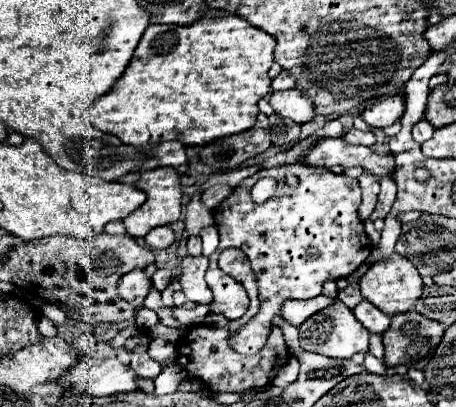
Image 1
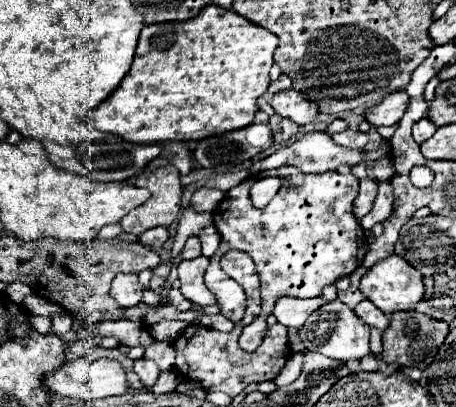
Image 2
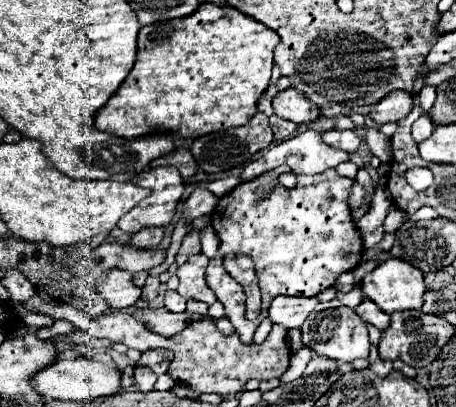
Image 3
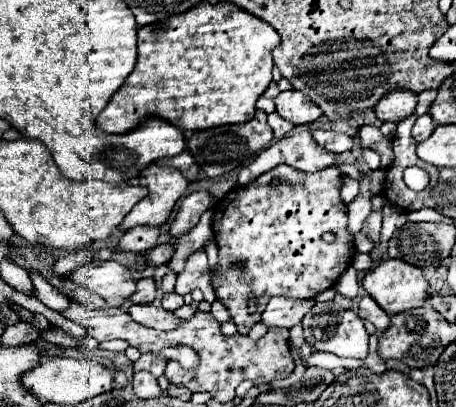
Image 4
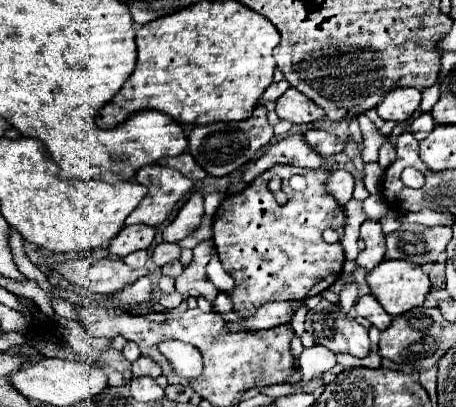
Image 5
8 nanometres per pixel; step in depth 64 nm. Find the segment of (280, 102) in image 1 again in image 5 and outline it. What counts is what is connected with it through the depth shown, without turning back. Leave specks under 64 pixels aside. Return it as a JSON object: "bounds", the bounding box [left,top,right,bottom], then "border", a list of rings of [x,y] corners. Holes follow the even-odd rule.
{"bounds":[276,88,324,124],"border":[[[288,88],[276,102],[276,114],[292,124],[308,124],[320,120],[324,116],[324,110],[312,104],[312,100],[308,100],[308,96],[304,96],[302,92]]]}

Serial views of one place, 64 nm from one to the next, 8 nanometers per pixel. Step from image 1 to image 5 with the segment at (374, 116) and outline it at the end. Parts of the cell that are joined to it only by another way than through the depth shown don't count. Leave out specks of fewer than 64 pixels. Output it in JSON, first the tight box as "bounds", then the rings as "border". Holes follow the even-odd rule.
{"bounds":[378,88,422,122],"border":[[[396,88],[384,96],[384,100],[378,104],[378,114],[382,120],[394,120],[402,122],[408,120],[420,106],[422,92],[416,88]]]}

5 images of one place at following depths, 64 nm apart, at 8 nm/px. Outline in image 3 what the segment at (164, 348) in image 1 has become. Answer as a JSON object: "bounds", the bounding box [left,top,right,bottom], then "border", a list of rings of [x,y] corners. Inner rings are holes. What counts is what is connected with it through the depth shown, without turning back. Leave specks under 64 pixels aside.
{"bounds":[138,350,172,374],"border":[[[148,350],[138,360],[138,366],[150,368],[154,374],[164,374],[168,370],[170,360],[172,360],[172,354],[168,350]]]}

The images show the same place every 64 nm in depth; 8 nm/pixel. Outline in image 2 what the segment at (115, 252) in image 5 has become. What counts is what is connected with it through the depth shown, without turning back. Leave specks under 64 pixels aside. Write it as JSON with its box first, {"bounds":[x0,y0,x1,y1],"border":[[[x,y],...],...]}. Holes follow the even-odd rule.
{"bounds":[138,228,168,248],"border":[[[150,228],[148,232],[138,236],[138,242],[148,248],[158,248],[168,240],[168,228]]]}

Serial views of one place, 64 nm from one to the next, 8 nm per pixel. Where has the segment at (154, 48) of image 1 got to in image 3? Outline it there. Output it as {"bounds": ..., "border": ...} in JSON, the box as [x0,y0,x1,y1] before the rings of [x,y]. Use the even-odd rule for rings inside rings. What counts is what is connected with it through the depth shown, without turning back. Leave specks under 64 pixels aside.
{"bounds":[94,4,280,138],"border":[[[200,4],[190,16],[144,26],[138,34],[134,70],[114,92],[112,100],[100,108],[94,124],[98,130],[120,138],[138,138],[156,130],[170,132],[174,138],[198,138],[222,128],[244,126],[258,112],[256,102],[270,84],[272,50],[278,42],[280,36],[258,20],[232,6],[216,4]]]}

